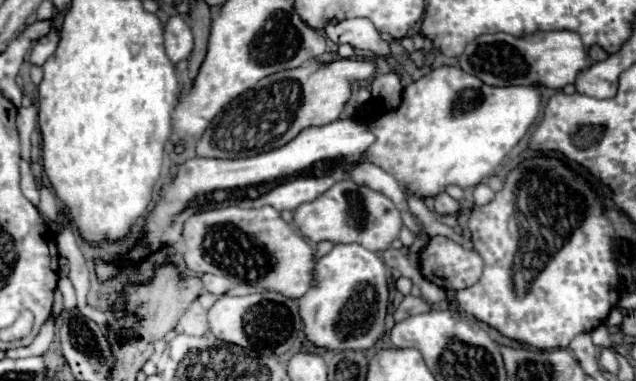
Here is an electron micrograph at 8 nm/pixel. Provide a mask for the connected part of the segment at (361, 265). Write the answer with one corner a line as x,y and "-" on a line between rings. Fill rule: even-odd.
338,243
316,263
316,279
320,279
320,283
312,287
304,299
298,299
306,337
324,349
370,349
384,331
384,315
388,305
388,275
382,257
358,243

